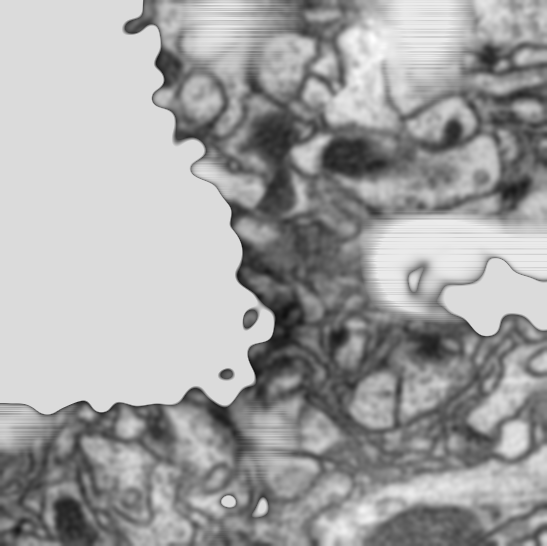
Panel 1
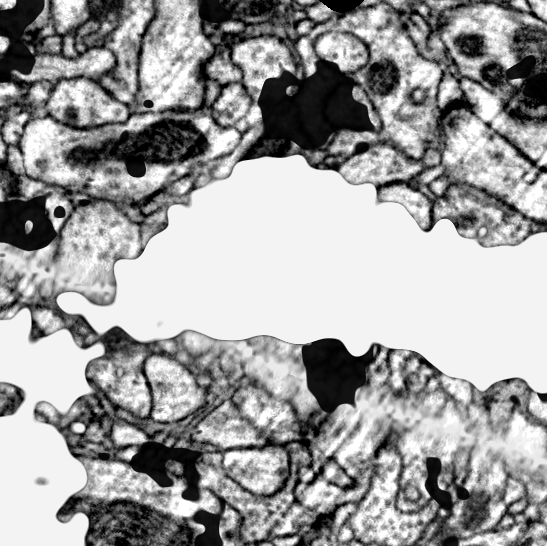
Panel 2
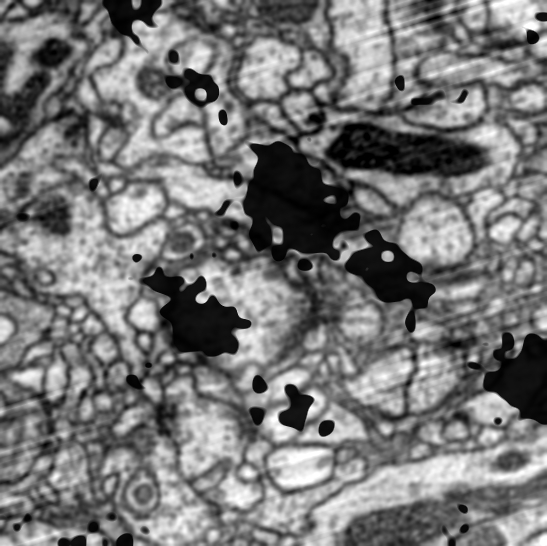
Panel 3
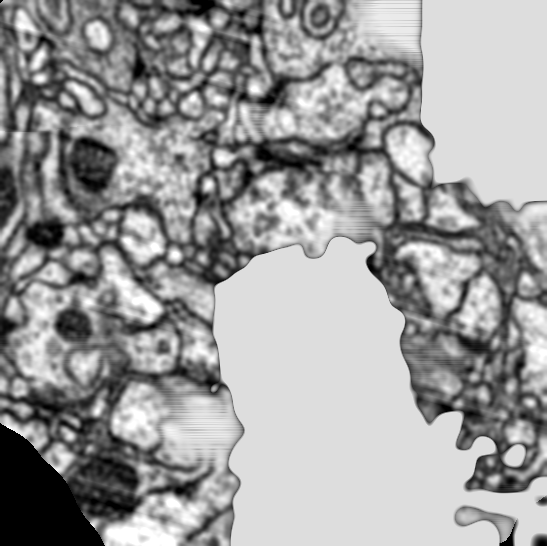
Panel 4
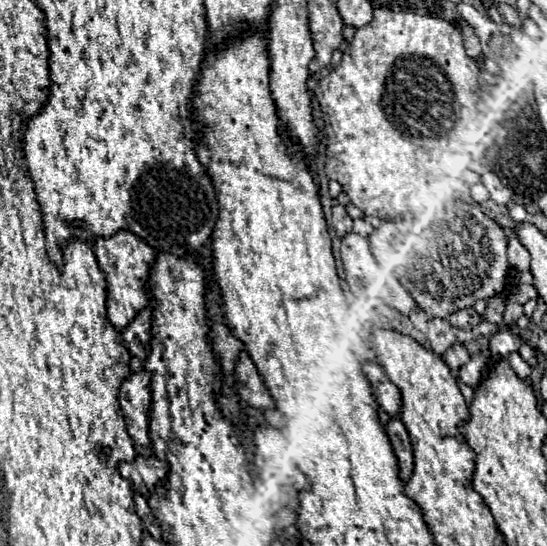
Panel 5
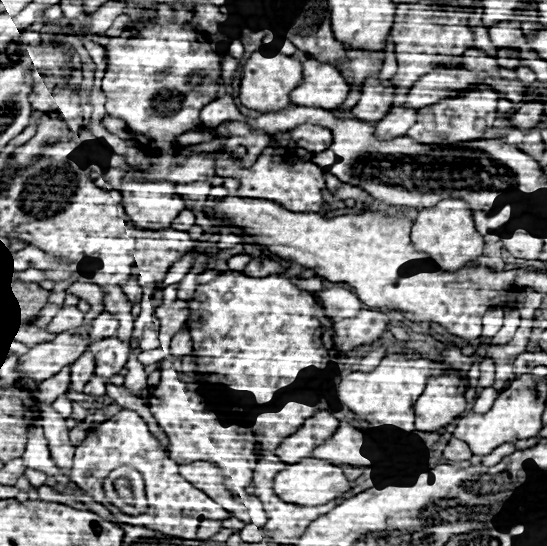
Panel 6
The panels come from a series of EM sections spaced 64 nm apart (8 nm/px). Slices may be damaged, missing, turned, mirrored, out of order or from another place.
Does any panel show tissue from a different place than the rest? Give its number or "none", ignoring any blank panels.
5

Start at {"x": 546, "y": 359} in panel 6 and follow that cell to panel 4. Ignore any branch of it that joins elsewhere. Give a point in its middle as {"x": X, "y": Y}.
{"x": 510, "y": 385}

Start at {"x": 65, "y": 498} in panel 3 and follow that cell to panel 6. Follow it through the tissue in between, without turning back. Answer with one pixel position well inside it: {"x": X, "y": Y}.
{"x": 55, "y": 433}

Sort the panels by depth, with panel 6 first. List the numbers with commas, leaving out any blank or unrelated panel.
6, 4, 3, 2, 1

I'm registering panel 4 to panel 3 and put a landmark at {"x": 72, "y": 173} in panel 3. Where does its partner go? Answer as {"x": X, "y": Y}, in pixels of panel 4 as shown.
{"x": 77, "y": 205}

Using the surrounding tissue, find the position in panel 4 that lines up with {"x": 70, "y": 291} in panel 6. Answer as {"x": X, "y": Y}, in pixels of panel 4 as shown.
{"x": 143, "y": 111}

